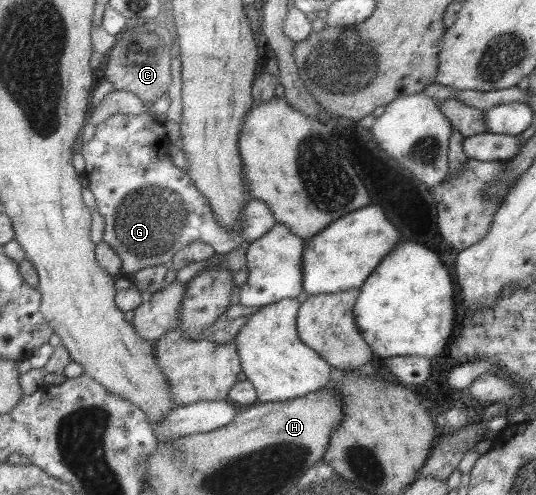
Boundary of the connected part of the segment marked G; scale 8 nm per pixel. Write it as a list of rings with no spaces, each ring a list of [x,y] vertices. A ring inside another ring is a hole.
[[[142,112],[138,115],[113,113],[102,123],[95,125],[92,139],[77,145],[77,150],[85,163],[82,180],[92,193],[96,210],[104,222],[102,242],[117,252],[121,261],[121,271],[127,276],[151,265],[168,265],[179,249],[194,241],[211,245],[216,254],[228,253],[242,243],[250,244],[251,241],[259,239],[276,223],[268,206],[262,201],[249,198],[248,203],[244,203],[241,207],[240,228],[242,231],[230,233],[224,227],[220,227],[212,215],[210,205],[197,192],[190,177],[185,171],[172,165],[169,159],[169,144],[163,120]]]

